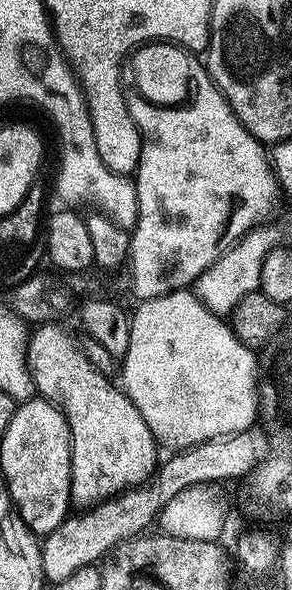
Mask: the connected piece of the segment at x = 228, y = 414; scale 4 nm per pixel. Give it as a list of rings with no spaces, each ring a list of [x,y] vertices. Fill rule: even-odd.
[[[177,289],[176,292],[168,292],[164,296],[154,296],[150,300],[141,301],[136,305],[135,313],[130,317],[129,345],[122,358],[120,365],[120,378],[122,377],[122,389],[130,402],[140,411],[144,418],[144,423],[148,424],[148,429],[152,431],[155,442],[161,448],[168,448],[168,451],[177,451],[187,449],[204,440],[216,438],[218,436],[227,436],[229,434],[238,434],[255,426],[255,421],[259,409],[261,408],[262,395],[260,392],[260,382],[258,383],[258,363],[257,354],[249,346],[239,341],[233,328],[219,314],[211,312],[209,308],[199,298],[197,294],[190,289]]]

